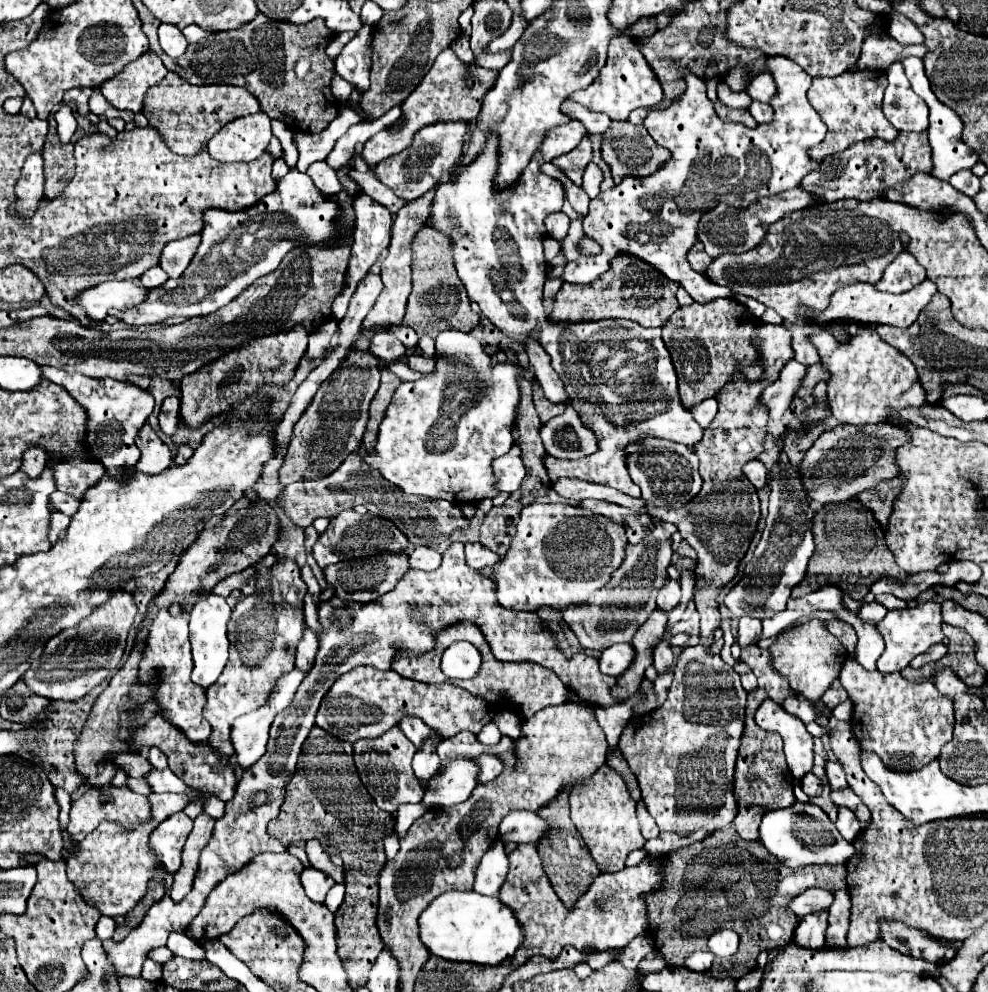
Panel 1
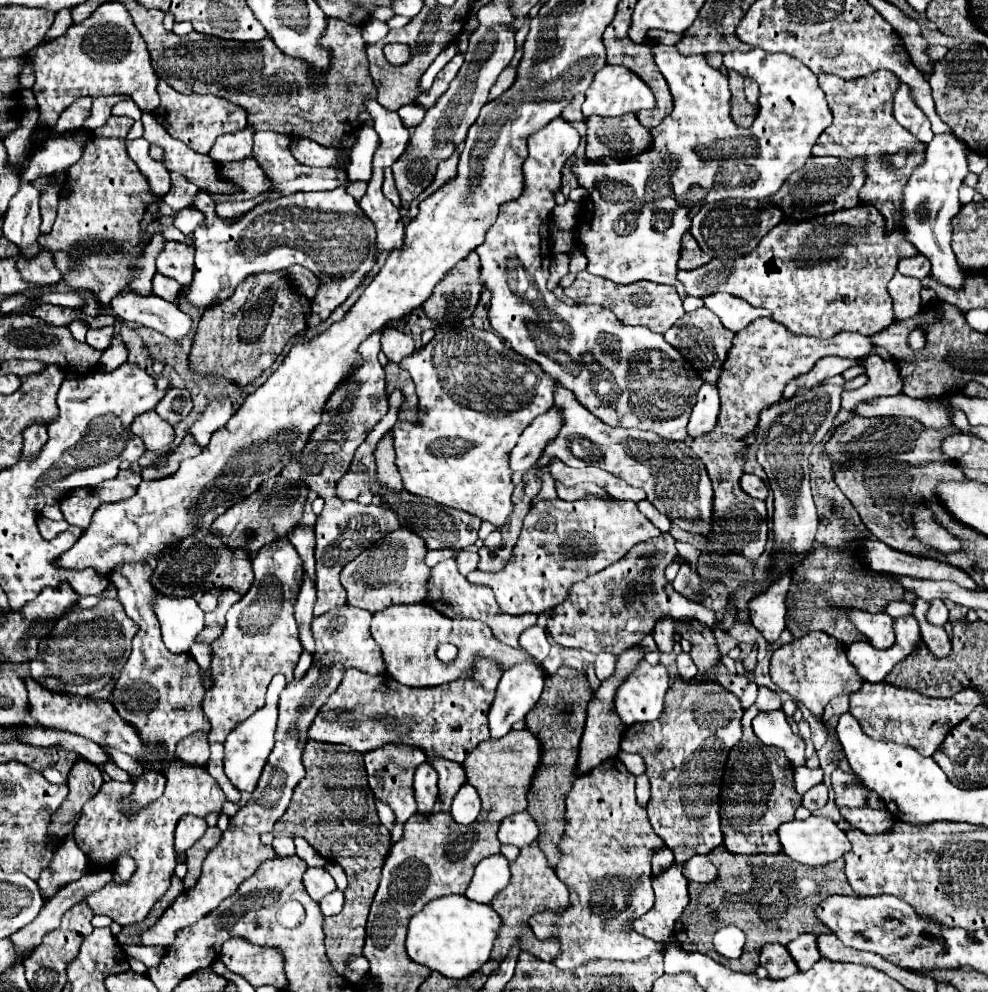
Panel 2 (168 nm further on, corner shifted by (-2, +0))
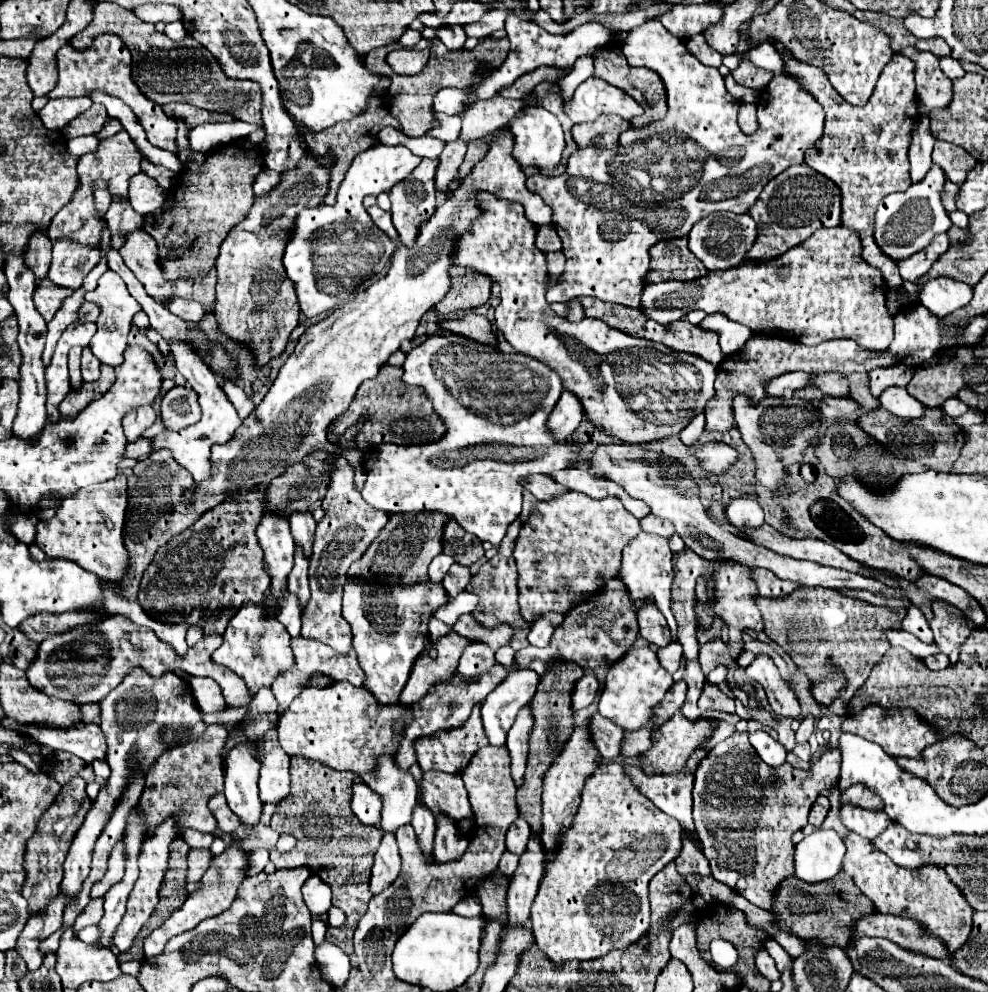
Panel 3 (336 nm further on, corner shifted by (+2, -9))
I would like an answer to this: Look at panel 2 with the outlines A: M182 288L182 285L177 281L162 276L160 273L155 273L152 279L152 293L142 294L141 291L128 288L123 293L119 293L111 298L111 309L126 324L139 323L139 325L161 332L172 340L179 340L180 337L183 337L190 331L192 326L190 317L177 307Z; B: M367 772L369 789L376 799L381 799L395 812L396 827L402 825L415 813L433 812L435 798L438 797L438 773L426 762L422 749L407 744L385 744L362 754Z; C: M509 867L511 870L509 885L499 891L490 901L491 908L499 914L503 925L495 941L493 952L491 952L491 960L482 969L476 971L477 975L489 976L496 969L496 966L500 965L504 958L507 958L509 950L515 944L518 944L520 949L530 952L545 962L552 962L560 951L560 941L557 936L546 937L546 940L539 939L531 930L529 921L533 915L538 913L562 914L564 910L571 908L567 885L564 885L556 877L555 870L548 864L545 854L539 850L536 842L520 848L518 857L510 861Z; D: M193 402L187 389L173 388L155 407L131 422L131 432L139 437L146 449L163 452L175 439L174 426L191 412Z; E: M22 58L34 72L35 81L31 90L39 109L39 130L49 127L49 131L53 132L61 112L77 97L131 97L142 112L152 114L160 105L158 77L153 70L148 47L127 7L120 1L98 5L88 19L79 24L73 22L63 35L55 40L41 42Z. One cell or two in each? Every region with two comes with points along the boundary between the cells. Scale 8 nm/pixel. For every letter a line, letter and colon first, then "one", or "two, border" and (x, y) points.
A: two, border (152, 293), (164, 299), (176, 304)
B: two, border (425, 762), (414, 771), (411, 786), (415, 808), (418, 812)
C: one
D: two, border (154, 410), (160, 418), (165, 419), (173, 426)
E: one

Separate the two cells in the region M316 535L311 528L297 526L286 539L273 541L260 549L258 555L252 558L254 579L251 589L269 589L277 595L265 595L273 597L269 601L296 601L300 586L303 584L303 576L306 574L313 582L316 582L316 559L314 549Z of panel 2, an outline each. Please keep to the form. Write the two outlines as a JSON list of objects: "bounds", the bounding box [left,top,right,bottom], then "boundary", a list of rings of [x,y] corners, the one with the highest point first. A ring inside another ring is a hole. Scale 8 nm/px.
[{"bounds":[288,526,316,582],"boundary":[[[297,526],[288,536],[288,541],[293,544],[301,557],[304,574],[316,582],[316,559],[314,559],[316,535],[314,530]]]},{"bounds":[251,538,304,601],"boundary":[[[288,538],[273,541],[270,545],[262,547],[258,555],[252,558],[252,568],[254,579],[251,589],[275,591],[277,595],[265,595],[265,597],[273,597],[269,601],[296,601],[300,586],[303,584],[304,570],[301,557]]]}]

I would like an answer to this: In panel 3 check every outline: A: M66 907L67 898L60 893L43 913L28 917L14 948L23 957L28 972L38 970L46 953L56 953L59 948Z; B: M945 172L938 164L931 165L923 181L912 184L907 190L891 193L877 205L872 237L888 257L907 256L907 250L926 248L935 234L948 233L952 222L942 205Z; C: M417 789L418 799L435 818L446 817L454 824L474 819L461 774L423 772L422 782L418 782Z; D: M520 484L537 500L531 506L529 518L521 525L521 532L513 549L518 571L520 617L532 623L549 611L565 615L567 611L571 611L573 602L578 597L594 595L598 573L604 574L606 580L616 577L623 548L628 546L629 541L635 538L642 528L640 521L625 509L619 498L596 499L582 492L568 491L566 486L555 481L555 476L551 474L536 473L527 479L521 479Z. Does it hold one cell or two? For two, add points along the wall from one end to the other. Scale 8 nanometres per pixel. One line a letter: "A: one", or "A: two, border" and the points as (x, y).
A: two, border (62, 929), (55, 931), (39, 944), (39, 948), (45, 953)
B: one
C: one
D: two, border (567, 491), (556, 493), (549, 499), (537, 501)

